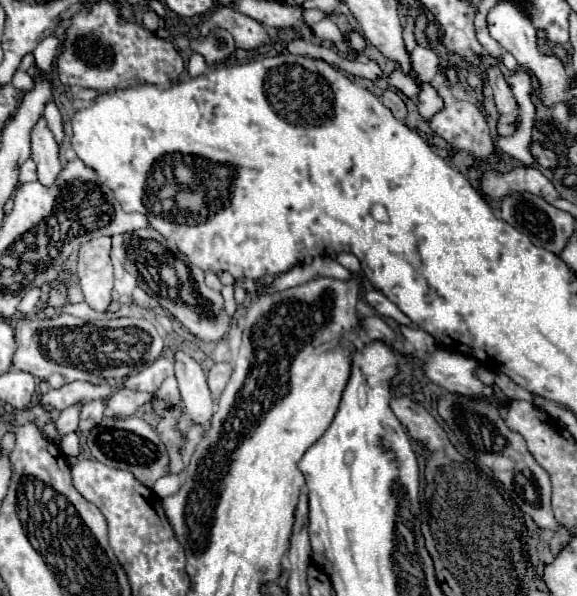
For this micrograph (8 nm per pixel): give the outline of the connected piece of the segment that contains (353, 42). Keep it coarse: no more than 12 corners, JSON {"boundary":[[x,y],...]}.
{"boundary":[[358,31],[346,35],[352,51],[364,51],[366,39]]}

